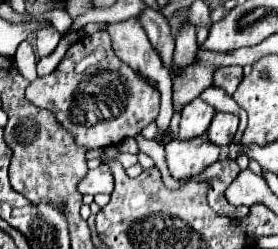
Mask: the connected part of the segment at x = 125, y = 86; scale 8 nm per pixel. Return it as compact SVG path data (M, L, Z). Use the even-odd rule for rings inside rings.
M97 31L73 43L53 73L37 77L27 87L27 99L35 107L51 111L57 121L75 135L77 143L87 149L109 147L121 143L127 137L135 137L151 121L155 121L159 113L159 91L155 91L151 83L147 83L139 73L131 71L131 67L115 57L107 31ZM99 45L107 51L105 61L77 75L77 61L87 57Z

